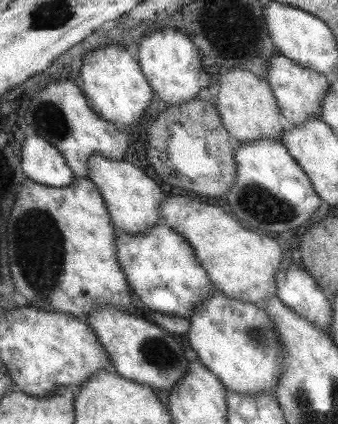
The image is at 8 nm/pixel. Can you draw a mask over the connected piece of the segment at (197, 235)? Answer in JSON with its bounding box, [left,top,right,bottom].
[162,196,283,304]

